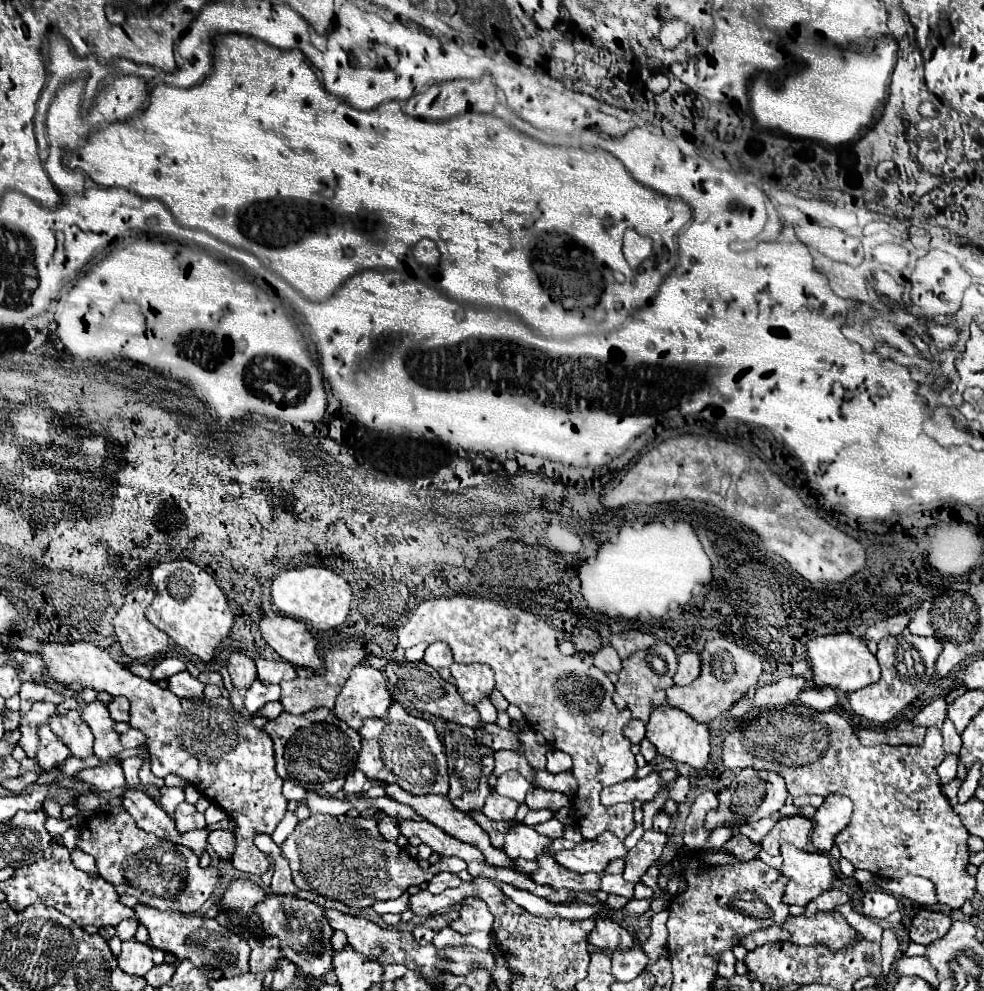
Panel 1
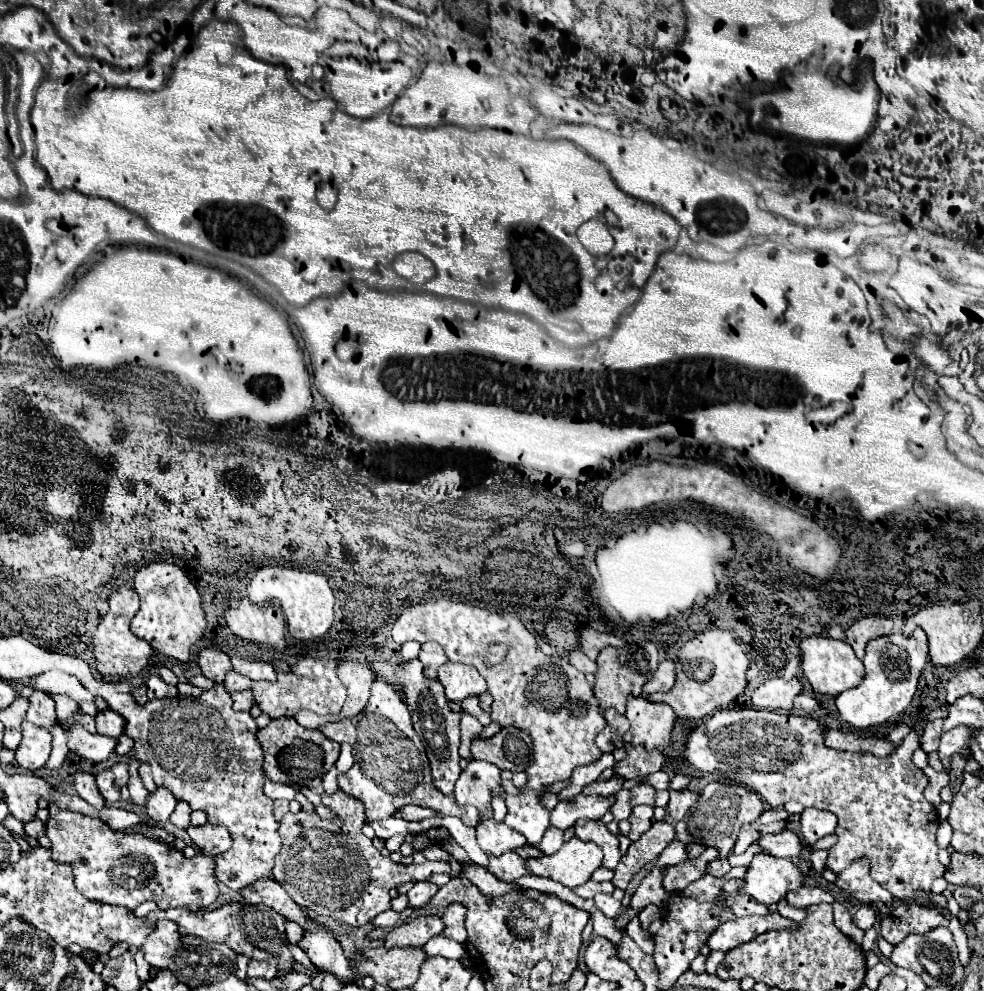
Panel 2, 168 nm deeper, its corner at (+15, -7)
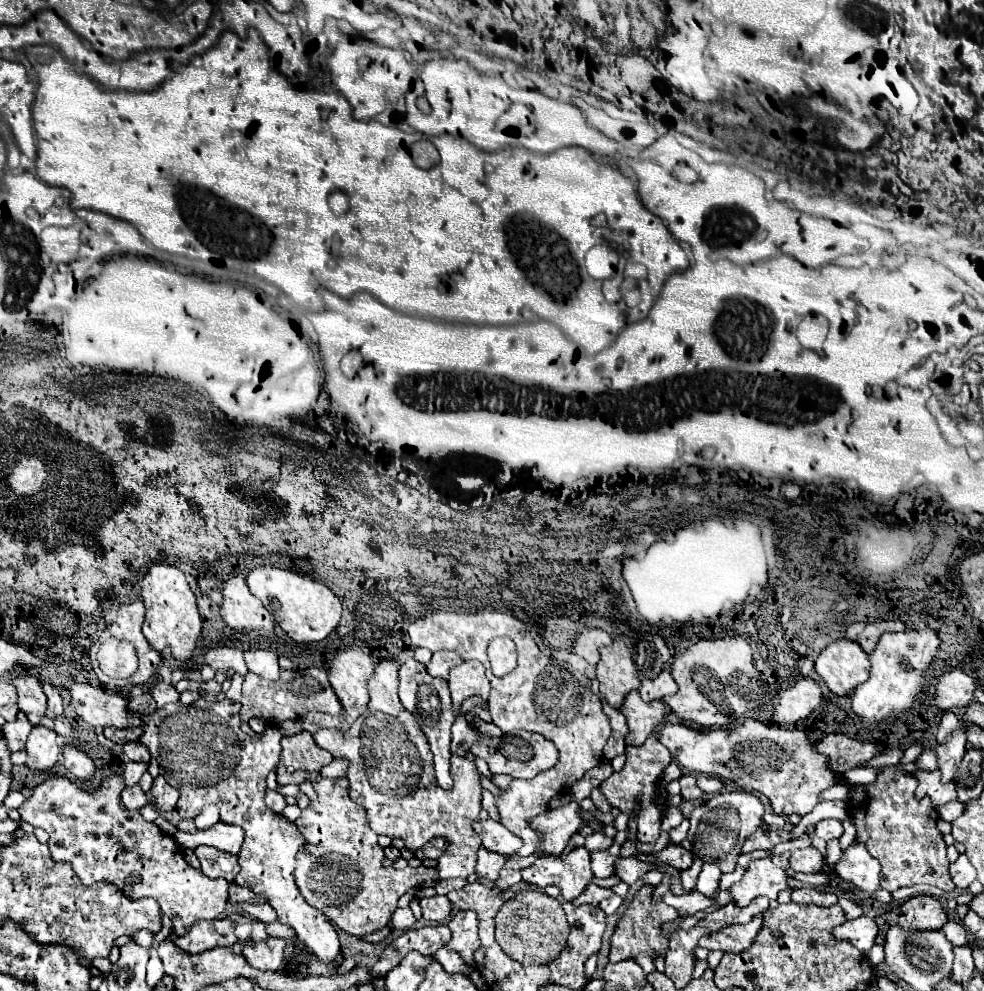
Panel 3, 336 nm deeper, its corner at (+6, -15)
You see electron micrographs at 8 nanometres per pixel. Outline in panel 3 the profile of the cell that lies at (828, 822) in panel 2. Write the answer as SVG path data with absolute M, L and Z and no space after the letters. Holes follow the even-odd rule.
M821 820L817 826L815 826L815 834L823 840L833 840L833 838L841 838L843 834L843 826L839 820Z

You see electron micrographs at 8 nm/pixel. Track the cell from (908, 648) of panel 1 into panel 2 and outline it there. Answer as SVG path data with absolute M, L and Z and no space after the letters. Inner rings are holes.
M916 630L912 636L904 638L902 634L880 636L866 646L864 666L866 676L862 684L854 690L846 690L836 696L836 708L844 722L854 728L872 728L884 724L890 716L904 712L916 692L918 678L928 662L928 638L924 630Z

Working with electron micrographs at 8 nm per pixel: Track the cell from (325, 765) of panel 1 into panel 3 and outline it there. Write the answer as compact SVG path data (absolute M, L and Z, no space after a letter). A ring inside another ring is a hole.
M299 732L295 736L281 740L281 760L277 764L277 782L301 784L317 782L319 770L333 760L333 756L321 750L309 732Z

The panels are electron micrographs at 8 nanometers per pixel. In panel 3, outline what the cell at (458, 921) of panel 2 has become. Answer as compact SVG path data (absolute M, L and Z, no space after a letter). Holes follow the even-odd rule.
M459 910L449 920L451 940L445 944L449 950L455 950L467 966L473 966L473 952L479 948L479 936L477 936L477 914L473 910Z

